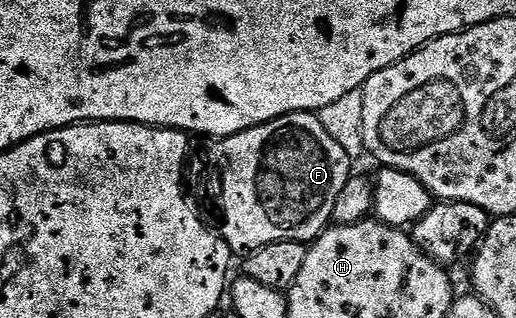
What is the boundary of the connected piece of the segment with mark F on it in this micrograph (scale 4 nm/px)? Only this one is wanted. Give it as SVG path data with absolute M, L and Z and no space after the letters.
M315 112L282 114L271 122L220 138L215 146L219 162L223 163L223 170L227 170L227 243L239 256L265 248L265 244L277 244L277 240L314 242L327 229L333 216L333 204L337 204L341 188L345 188L352 176L353 160L345 148L321 128L321 120Z

